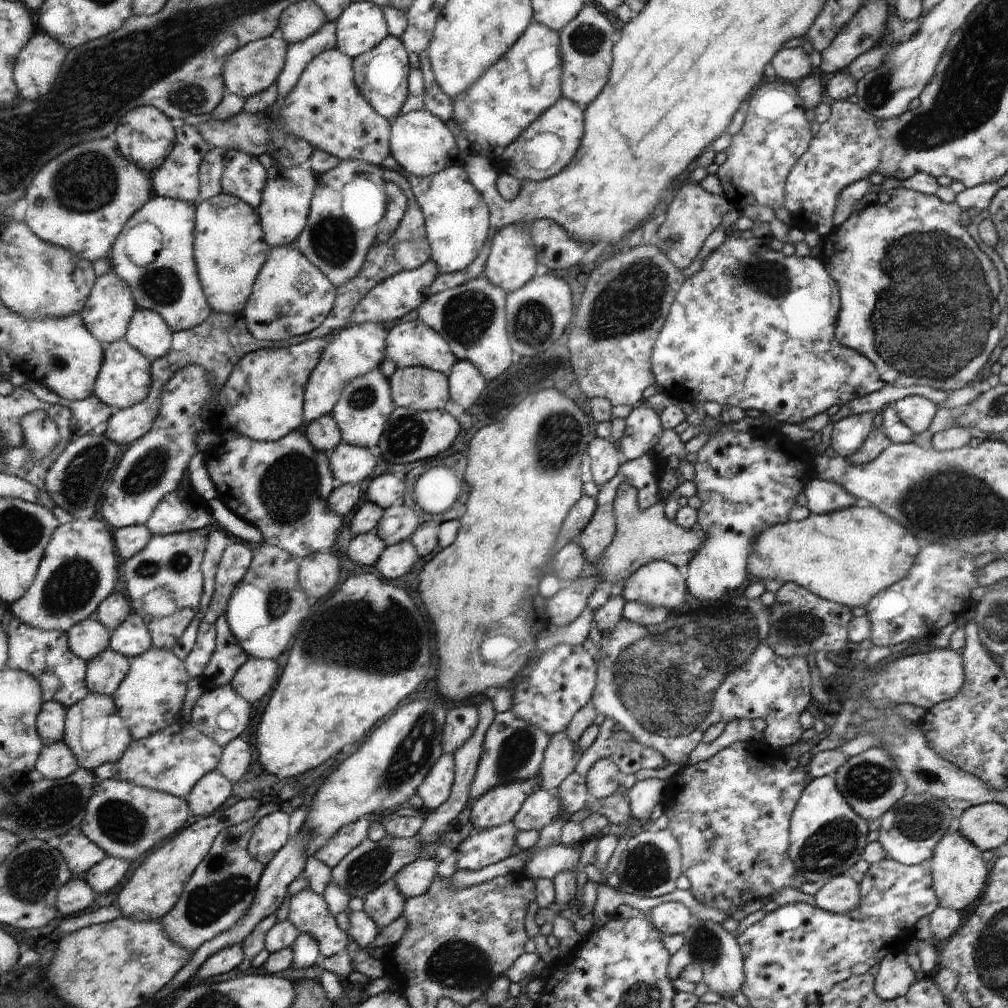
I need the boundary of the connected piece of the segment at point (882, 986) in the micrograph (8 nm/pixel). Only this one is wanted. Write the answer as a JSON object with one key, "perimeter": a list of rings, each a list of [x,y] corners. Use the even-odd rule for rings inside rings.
{"perimeter":[[[903,954],[883,958],[881,964],[877,966],[877,970],[879,972],[875,976],[873,990],[885,1002],[905,998],[909,988],[915,984],[913,972],[907,968]]]}

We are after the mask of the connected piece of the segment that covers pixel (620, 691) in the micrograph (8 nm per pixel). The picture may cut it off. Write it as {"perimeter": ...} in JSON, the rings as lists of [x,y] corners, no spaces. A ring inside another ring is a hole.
{"perimeter":[[[723,594],[719,600],[687,614],[669,612],[669,616],[655,626],[621,620],[597,648],[597,680],[591,706],[597,714],[605,716],[605,720],[615,720],[643,748],[657,750],[667,766],[685,766],[701,734],[717,722],[729,724],[731,720],[761,718],[765,722],[761,744],[771,750],[793,746],[801,736],[797,718],[805,706],[809,706],[811,672],[807,660],[799,654],[793,658],[775,654],[769,644],[771,630],[771,606],[763,606],[759,598],[747,600],[745,594]]]}

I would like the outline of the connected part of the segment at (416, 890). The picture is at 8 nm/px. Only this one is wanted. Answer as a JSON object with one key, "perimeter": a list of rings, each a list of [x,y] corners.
{"perimeter":[[[419,858],[417,862],[405,866],[393,880],[397,882],[397,886],[405,894],[405,898],[425,896],[431,890],[433,880],[437,878],[437,864],[439,864],[437,858],[433,858],[433,860]]]}

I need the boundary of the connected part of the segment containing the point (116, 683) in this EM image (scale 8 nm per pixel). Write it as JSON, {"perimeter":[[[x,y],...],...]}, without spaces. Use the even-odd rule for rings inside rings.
{"perimeter":[[[109,648],[87,664],[87,686],[95,694],[115,696],[129,672],[131,658]]]}

